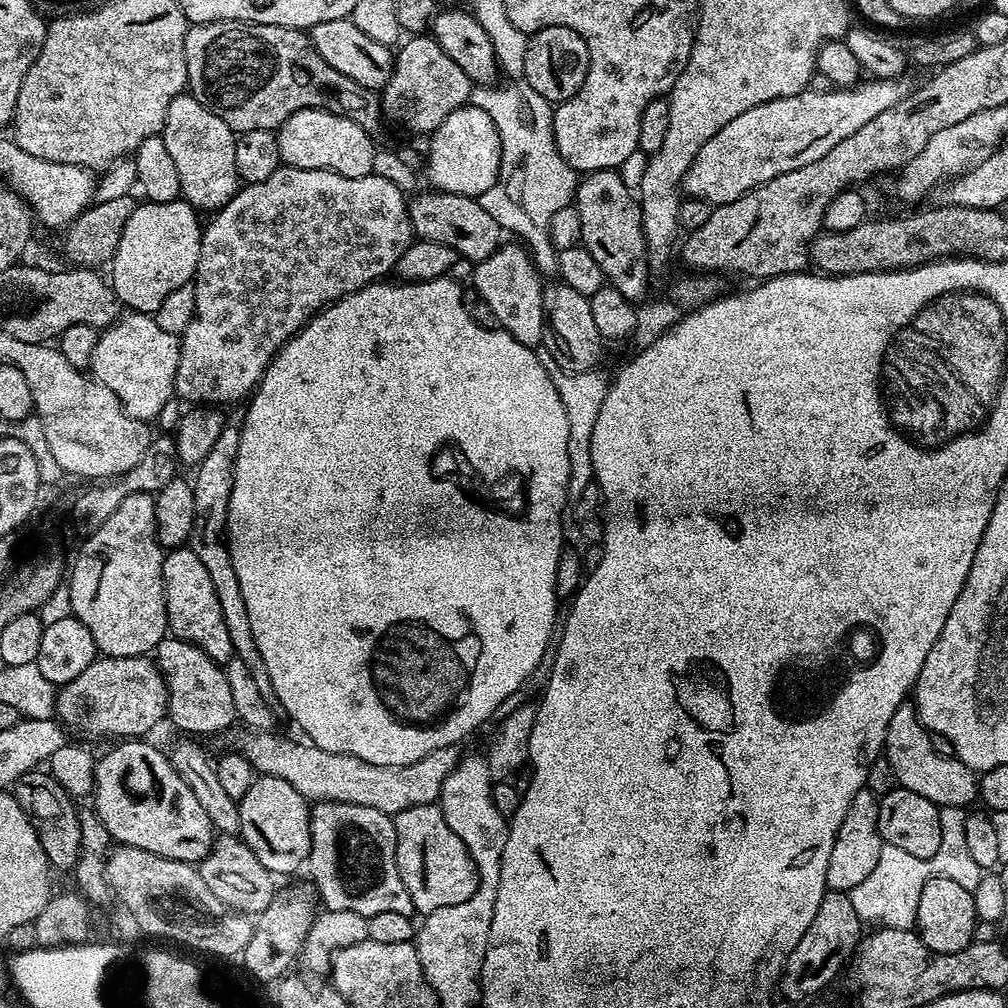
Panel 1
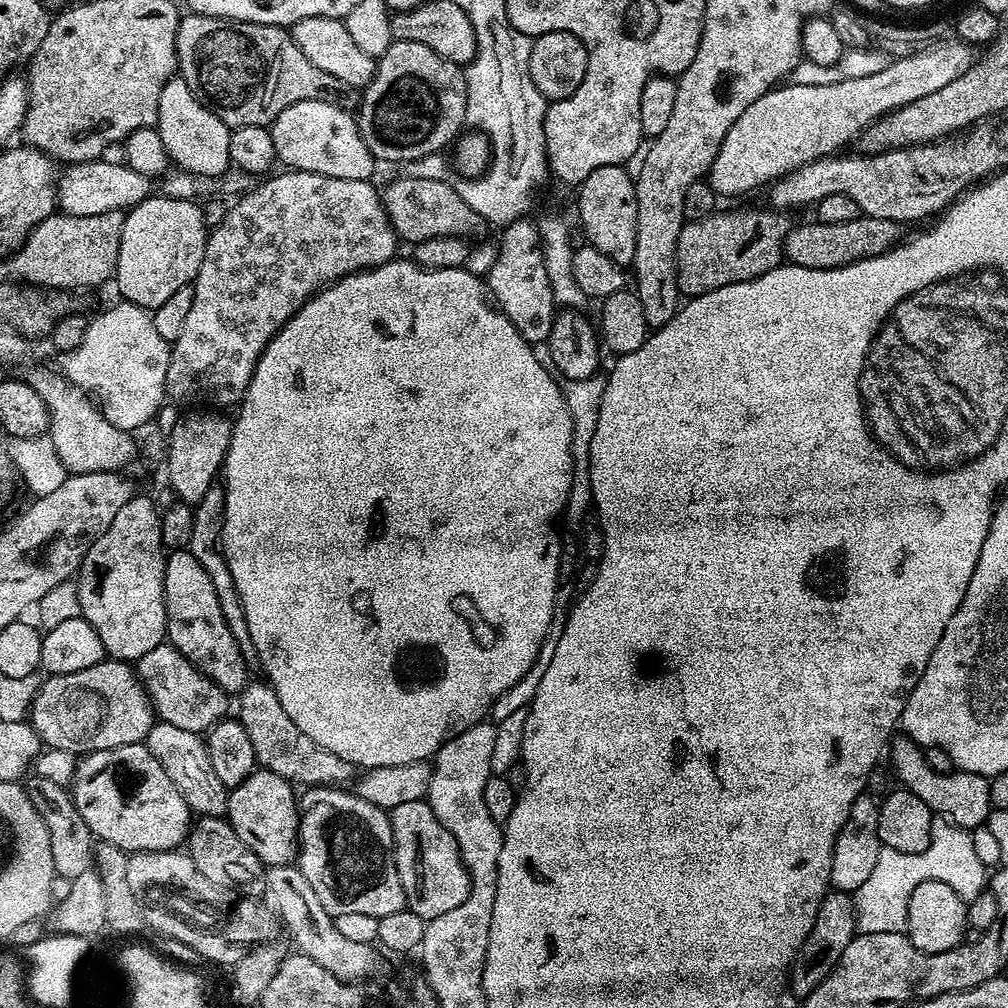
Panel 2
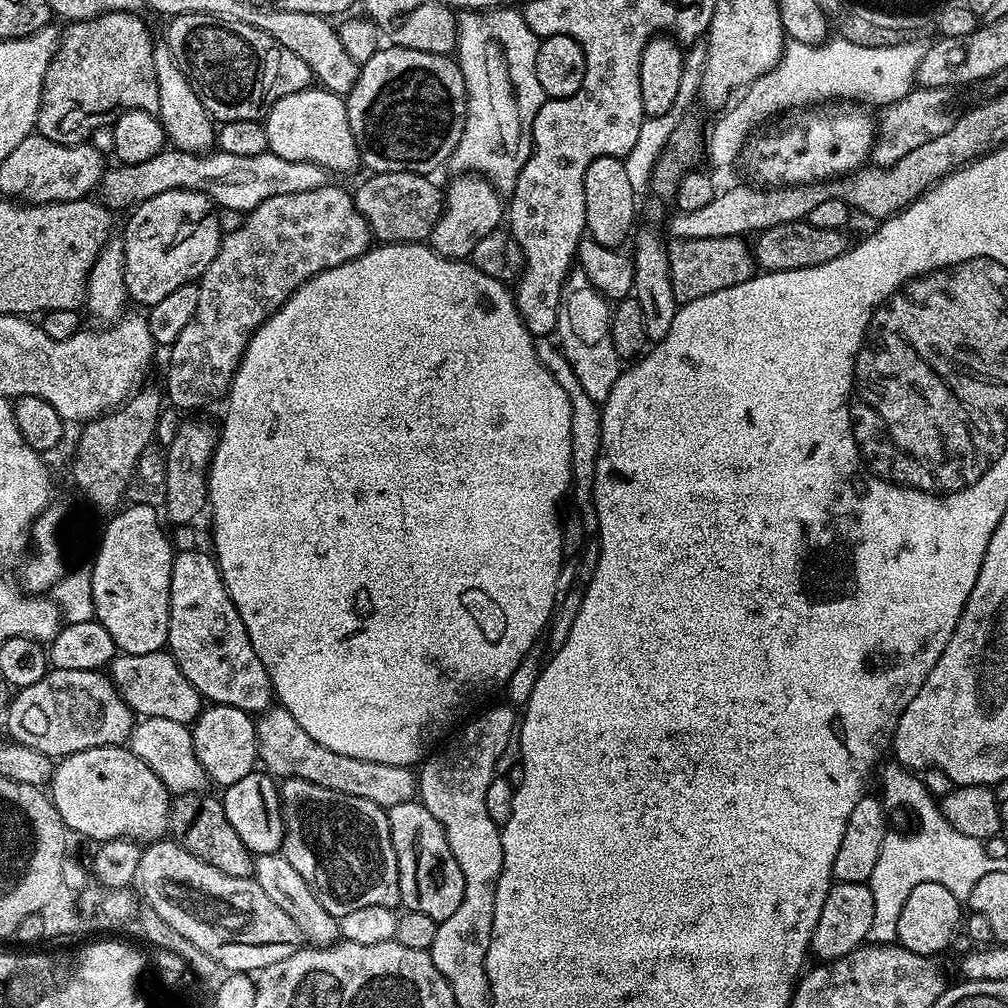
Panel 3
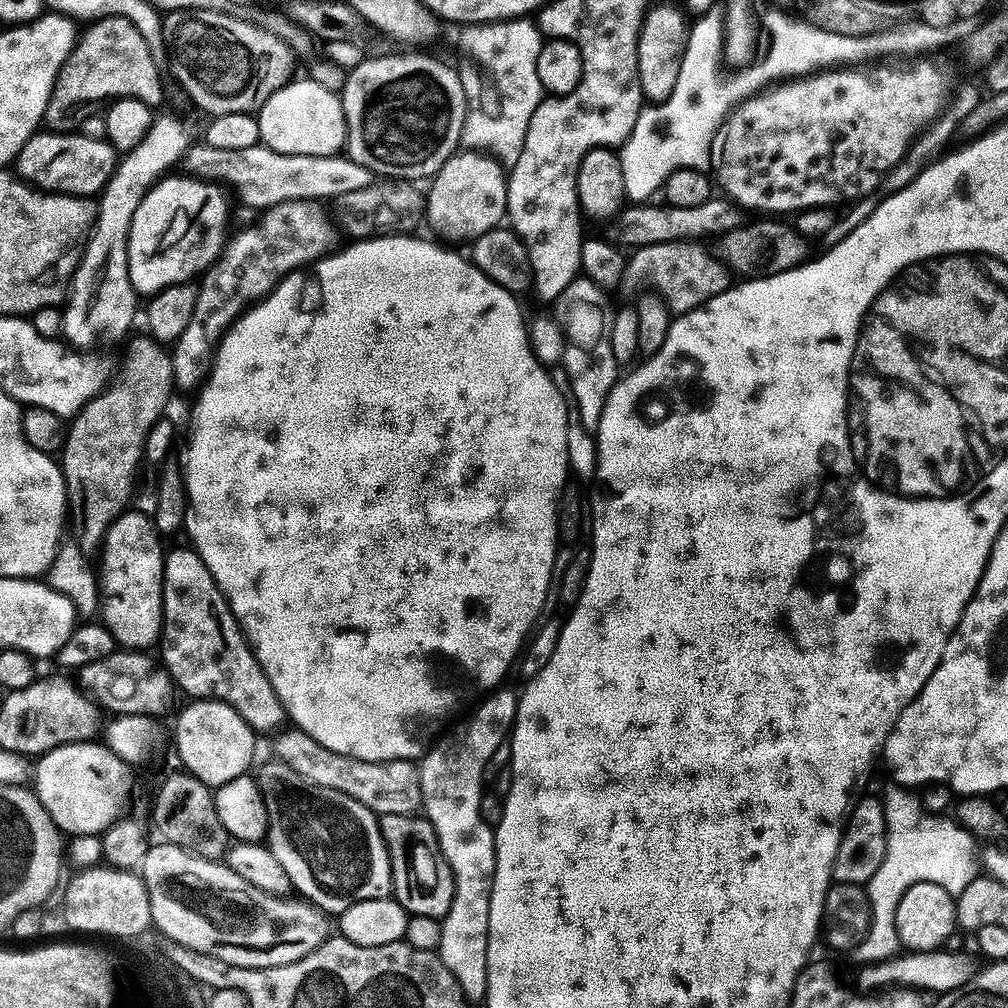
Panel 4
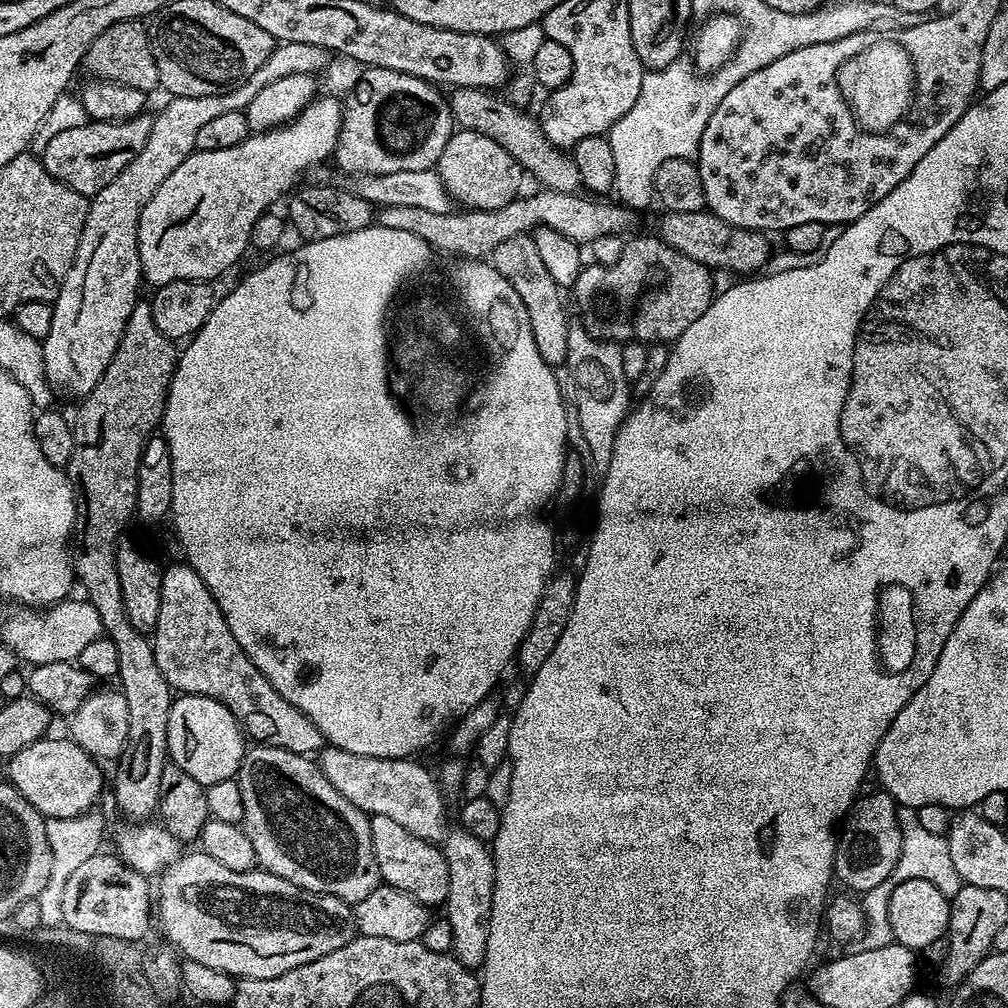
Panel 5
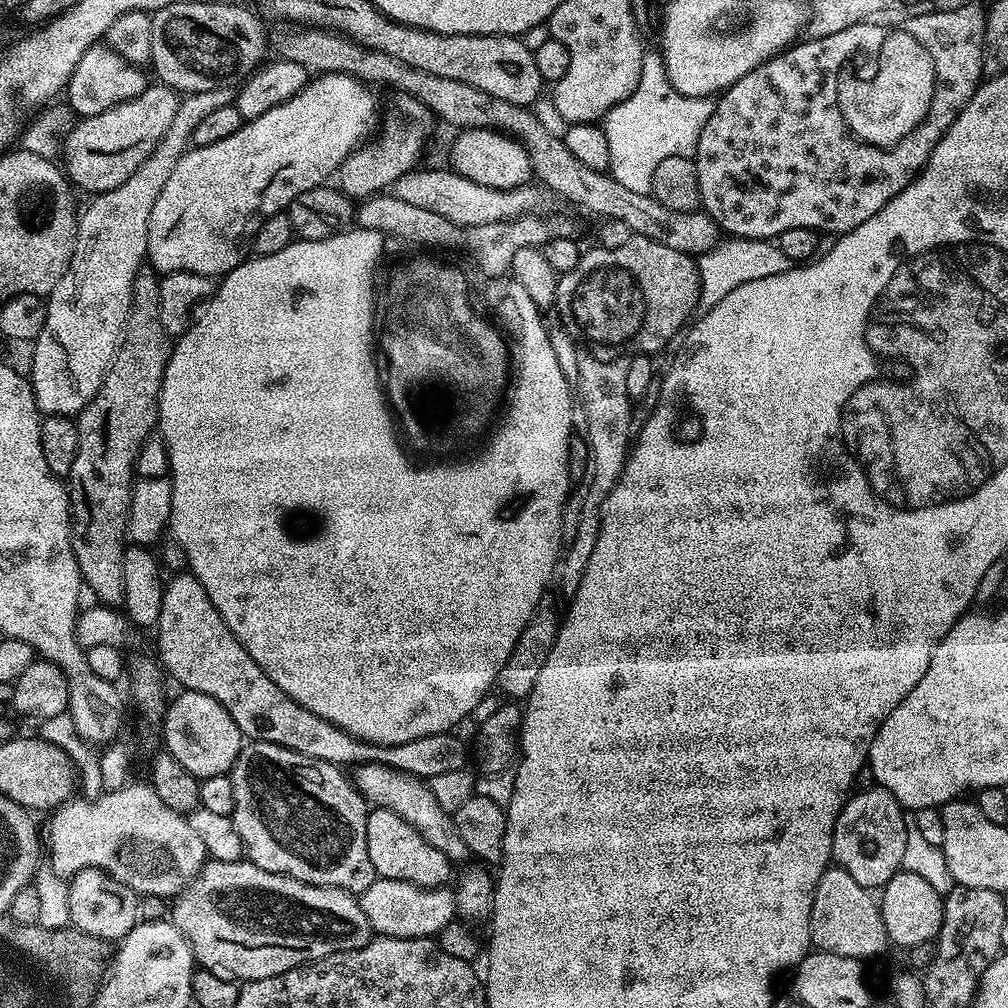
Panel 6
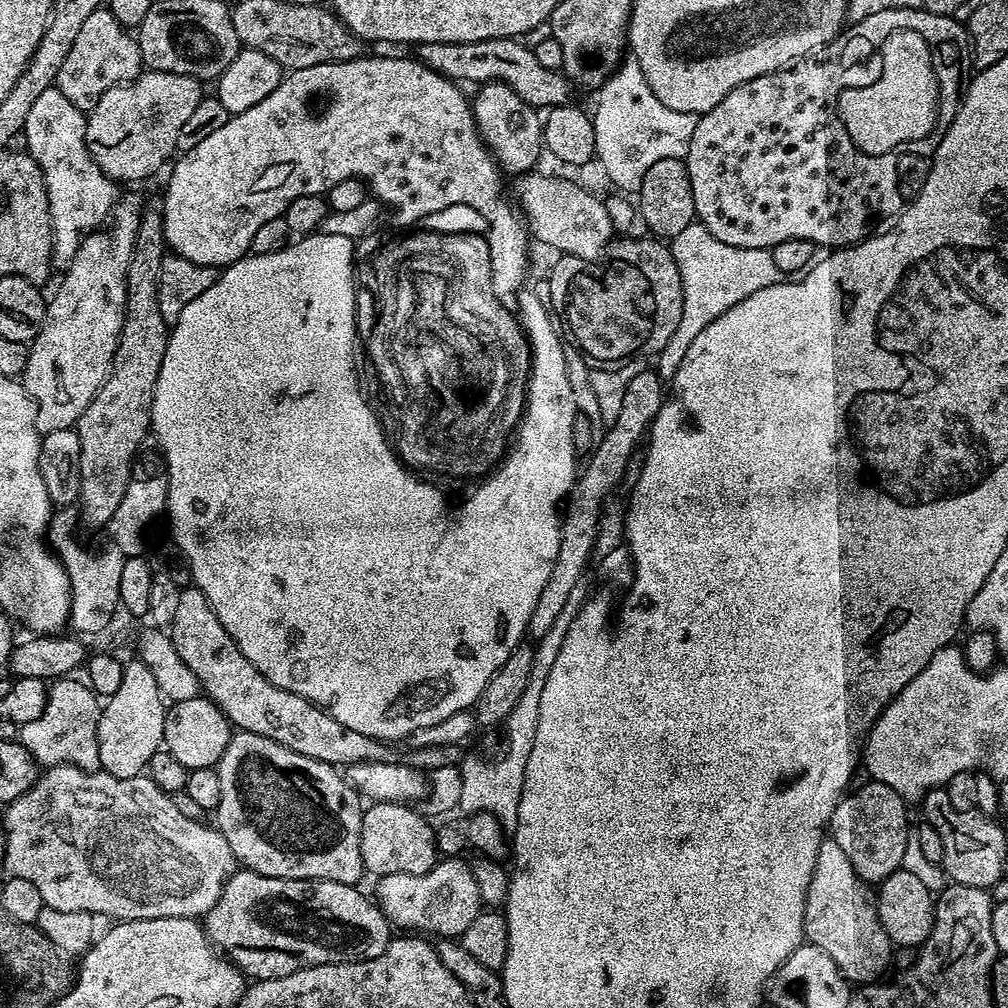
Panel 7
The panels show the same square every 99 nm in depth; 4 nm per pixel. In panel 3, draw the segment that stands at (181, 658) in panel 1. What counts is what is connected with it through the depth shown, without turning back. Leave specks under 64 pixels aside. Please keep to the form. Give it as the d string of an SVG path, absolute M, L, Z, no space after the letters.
M167 650L154 654L117 654L110 665L110 679L137 717L170 718L170 722L191 726L202 711L200 691L182 674L178 662Z

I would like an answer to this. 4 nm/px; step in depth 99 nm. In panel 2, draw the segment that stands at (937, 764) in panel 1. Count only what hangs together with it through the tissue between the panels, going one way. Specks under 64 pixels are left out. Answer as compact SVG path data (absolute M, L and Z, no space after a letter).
M906 734L895 735L889 741L889 758L897 778L903 783L901 785L922 802L926 802L935 815L949 818L956 827L965 830L979 828L987 823L992 809L992 787L987 777L959 770L953 770L946 775L938 774L926 762L923 749Z

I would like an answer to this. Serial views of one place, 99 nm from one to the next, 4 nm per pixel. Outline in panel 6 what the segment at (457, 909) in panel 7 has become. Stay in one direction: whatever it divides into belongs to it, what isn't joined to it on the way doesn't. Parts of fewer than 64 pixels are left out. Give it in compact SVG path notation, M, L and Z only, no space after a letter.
M377 879L365 892L359 893L358 899L362 906L362 914L370 922L373 933L394 938L418 938L419 936L435 937L451 920L457 919L456 894L451 887L419 888L410 882L401 880Z

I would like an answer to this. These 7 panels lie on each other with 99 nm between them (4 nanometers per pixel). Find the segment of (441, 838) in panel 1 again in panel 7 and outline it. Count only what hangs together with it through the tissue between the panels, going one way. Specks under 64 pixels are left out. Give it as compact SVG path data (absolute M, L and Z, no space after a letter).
M389 800L369 803L362 814L362 862L365 873L379 878L386 874L426 874L438 859L436 831L433 821L423 811L415 812L411 803L395 804Z

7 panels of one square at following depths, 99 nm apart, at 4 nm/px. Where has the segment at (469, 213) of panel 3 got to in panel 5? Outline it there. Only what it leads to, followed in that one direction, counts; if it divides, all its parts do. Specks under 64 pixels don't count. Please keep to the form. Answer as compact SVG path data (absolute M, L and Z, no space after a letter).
M463 130L453 131L446 142L438 171L453 201L461 200L469 209L482 212L493 212L517 199L522 175L520 164L494 138Z

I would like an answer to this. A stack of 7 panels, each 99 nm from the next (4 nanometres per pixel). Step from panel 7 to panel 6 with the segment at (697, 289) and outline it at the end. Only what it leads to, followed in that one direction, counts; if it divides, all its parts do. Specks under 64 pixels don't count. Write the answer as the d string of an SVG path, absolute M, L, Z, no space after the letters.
M741 236L724 238L717 242L708 252L699 254L696 269L700 275L699 307L707 310L718 306L730 290L738 290L746 282L758 282L758 278L770 278L774 274L787 272L790 261L786 254L772 240L747 240Z

